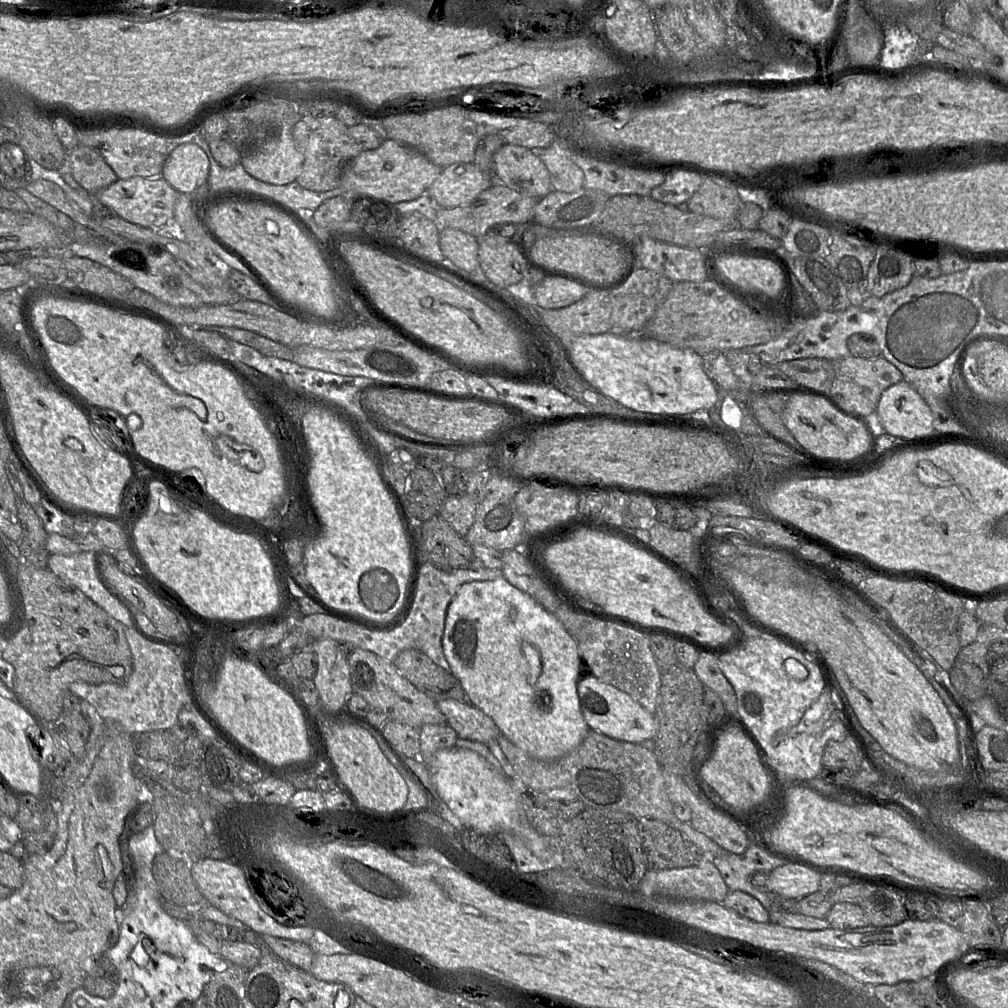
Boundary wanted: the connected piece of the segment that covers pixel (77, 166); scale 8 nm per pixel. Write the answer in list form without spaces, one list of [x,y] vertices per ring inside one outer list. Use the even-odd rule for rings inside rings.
[[[83,145],[70,152],[74,179],[90,193],[96,193],[119,178],[103,156],[95,149]]]

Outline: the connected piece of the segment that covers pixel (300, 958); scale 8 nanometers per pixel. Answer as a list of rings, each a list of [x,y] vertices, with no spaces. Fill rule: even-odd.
[[[264,934],[267,947],[284,962],[309,971],[314,952],[308,944]]]

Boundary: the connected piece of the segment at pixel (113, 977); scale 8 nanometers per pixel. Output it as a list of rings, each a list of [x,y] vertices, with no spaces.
[[[106,952],[96,958],[83,988],[92,996],[108,999],[116,991],[118,984],[118,969]]]

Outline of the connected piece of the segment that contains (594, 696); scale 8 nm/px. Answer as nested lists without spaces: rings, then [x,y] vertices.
[[[591,674],[580,675],[577,693],[582,715],[591,730],[600,732],[612,739],[630,743],[641,743],[646,739],[655,739],[658,722],[655,714],[648,712],[626,692],[604,683]]]

